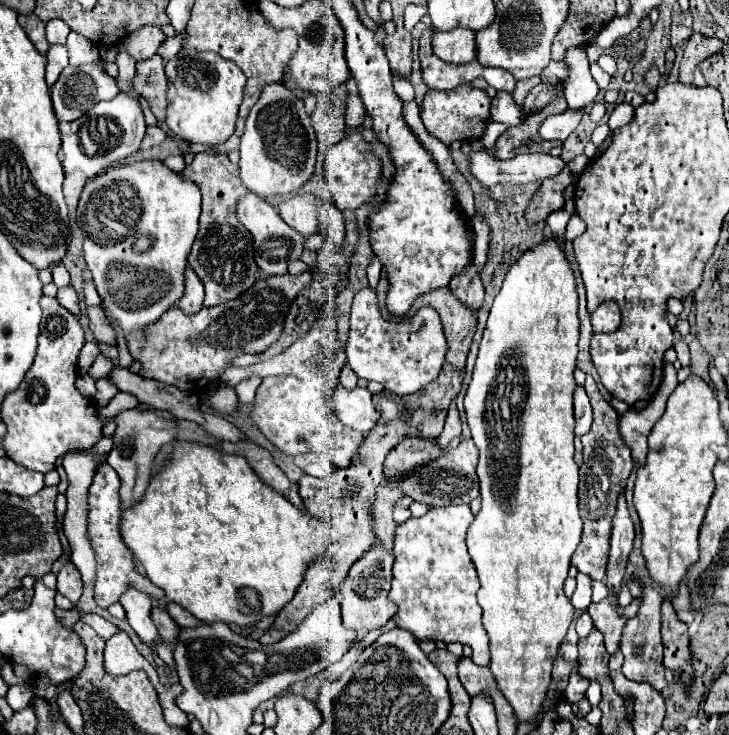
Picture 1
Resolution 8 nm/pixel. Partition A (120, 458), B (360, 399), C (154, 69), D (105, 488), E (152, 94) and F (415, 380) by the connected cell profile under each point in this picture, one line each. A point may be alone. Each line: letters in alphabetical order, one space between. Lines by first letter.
A
B
C E
D
F

